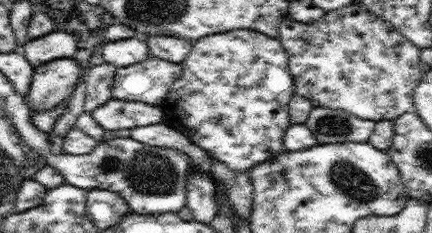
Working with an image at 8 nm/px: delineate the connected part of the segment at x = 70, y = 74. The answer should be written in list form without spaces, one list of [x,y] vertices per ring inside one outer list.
[[[57,58],[35,67],[26,98],[33,111],[43,112],[68,100],[79,83],[80,65],[74,58]]]

